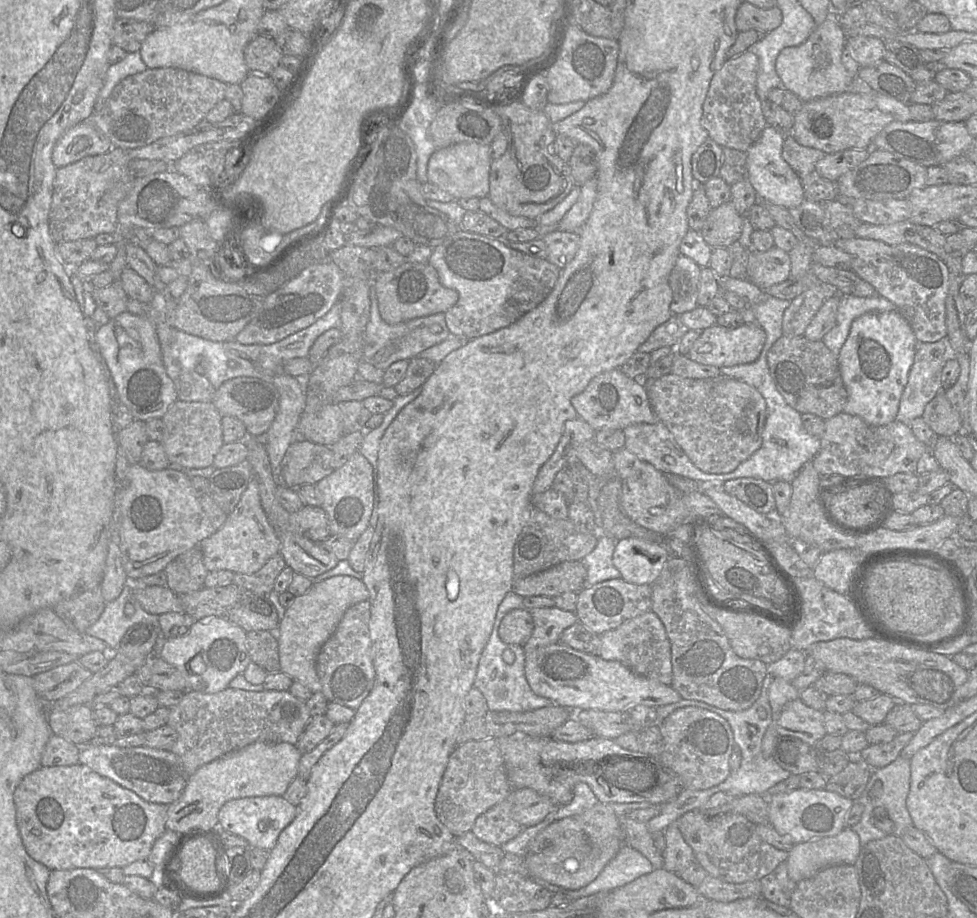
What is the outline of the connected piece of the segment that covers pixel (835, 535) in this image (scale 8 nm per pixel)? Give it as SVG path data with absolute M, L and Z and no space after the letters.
M812 461L808 462L792 480L792 497L787 511L781 516L781 523L791 540L800 540L818 547L822 552L838 549L855 549L857 537L842 533L831 526L825 519L817 502L816 493L820 487L820 475Z

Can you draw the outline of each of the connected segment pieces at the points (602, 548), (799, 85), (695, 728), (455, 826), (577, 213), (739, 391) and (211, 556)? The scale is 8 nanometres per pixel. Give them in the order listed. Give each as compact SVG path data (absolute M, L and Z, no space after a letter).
M600 535L593 551L581 559L587 570L583 588L590 588L606 580L621 578L621 573L612 561L615 546L614 539Z
M830 10L825 21L816 26L804 43L782 49L777 57L776 72L783 88L803 102L846 92L856 77L847 72L841 61L848 36L838 22L838 15Z
M694 706L679 708L664 719L660 731L664 750L658 755L658 761L678 775L684 789L705 790L729 776L729 760L735 743L729 723L718 714Z
M497 738L470 740L451 753L435 800L439 820L457 837L472 829L475 820L512 791Z
M592 177L581 187L581 193L576 203L557 223L557 230L577 232L588 219L597 195L597 178Z
M667 374L647 389L653 411L701 471L726 474L758 451L763 443L767 404L753 386L727 376L711 379L683 378Z
M252 478L247 489L226 522L213 535L199 544L207 570L230 570L251 575L259 571L272 557L280 553L281 541L270 523L261 503L259 483Z

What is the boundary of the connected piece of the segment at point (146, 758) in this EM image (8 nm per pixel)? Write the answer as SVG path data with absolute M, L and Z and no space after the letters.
M88 743L80 746L79 763L90 767L120 786L132 790L145 801L165 805L178 800L190 777L186 774L180 758L173 752L145 745L118 747Z

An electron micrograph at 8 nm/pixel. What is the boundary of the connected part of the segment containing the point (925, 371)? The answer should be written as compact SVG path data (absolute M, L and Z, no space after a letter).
M947 336L934 343L924 342L918 346L916 344L917 351L914 363L908 376L908 383L900 399L896 420L910 426L914 419L922 417L926 405L939 393L942 388L941 374L943 367L948 359L955 359L956 353L949 345Z

